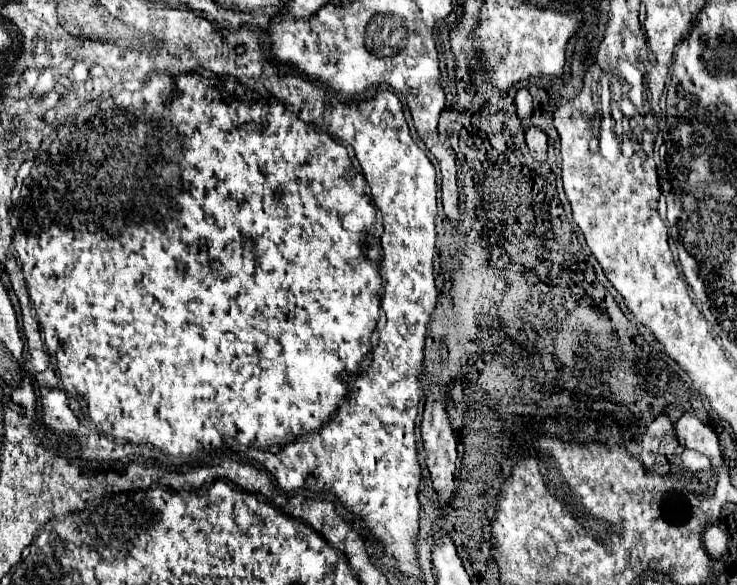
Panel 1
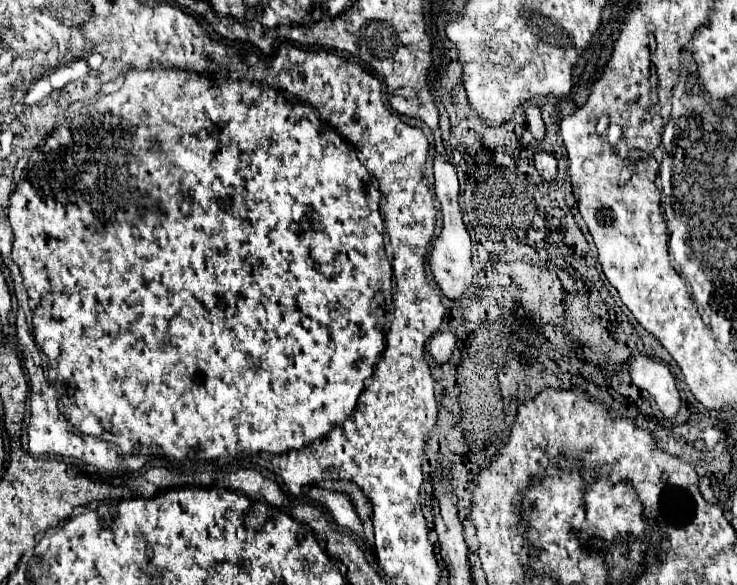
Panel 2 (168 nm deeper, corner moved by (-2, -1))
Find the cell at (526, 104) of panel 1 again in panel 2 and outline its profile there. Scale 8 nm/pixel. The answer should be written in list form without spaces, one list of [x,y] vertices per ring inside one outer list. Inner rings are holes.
[[[535,103],[527,105],[525,107],[525,115],[527,115],[527,123],[531,127],[531,133],[535,139],[543,139],[545,137],[545,125],[543,125],[543,119],[541,119],[541,111]]]

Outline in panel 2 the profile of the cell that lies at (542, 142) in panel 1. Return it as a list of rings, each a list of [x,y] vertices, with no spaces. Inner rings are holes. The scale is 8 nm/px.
[[[535,151],[535,167],[547,181],[553,181],[557,177],[557,159],[547,151]]]

